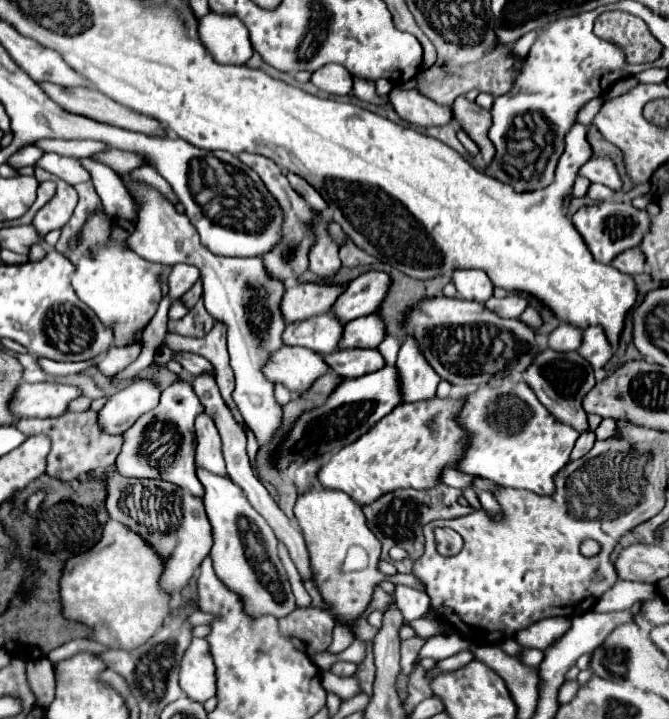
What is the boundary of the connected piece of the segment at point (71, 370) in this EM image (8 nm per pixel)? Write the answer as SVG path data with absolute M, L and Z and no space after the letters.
M36 358L36 362L50 376L78 374L78 372L84 372L86 368L96 364L96 360L86 360L86 362L56 362L56 360L46 360L46 358Z

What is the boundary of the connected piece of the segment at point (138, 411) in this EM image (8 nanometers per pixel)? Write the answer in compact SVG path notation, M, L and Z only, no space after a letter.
M134 380L124 390L112 394L98 410L98 426L110 434L122 434L144 412L158 404L160 388L152 380Z

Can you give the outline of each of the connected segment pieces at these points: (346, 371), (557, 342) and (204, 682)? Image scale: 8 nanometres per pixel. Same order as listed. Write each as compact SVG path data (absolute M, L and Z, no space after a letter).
M336 350L330 356L324 356L328 370L334 370L340 378L358 378L370 372L376 372L384 366L384 358L378 350Z
M560 324L550 336L548 336L548 348L554 348L558 352L572 352L580 346L582 342L582 330L570 326L570 324Z
M194 638L182 658L180 688L186 692L190 700L196 702L206 702L216 694L214 662L208 644L202 638Z

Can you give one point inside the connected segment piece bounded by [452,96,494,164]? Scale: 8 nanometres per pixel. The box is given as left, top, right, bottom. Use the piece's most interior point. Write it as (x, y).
(475, 121)

